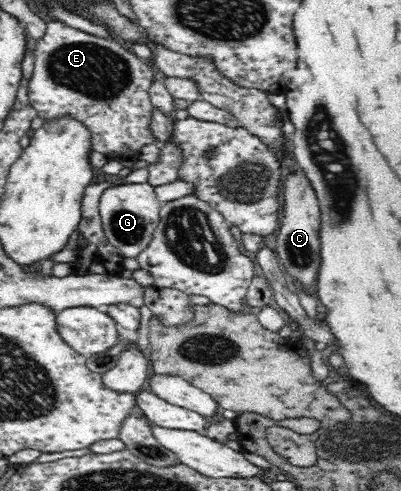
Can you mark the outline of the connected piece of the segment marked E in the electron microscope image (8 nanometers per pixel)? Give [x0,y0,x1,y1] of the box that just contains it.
[28,20,155,160]

